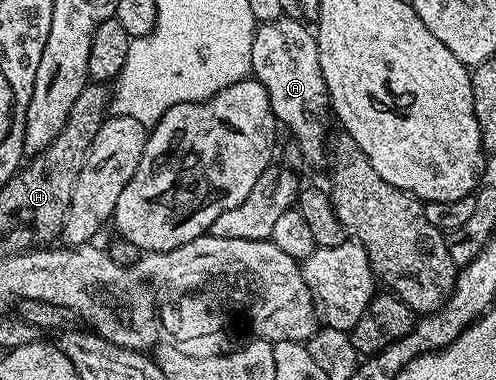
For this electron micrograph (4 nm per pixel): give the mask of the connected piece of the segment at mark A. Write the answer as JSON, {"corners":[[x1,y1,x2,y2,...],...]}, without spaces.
{"corners":[[282,17,272,19,258,26,251,45,252,78,258,79,267,89,271,101,273,118,278,124,289,126,297,138,297,147,305,154,309,163,326,162,325,114,331,111,329,90,323,81,323,69,319,69,317,36,304,27,301,19]]}

